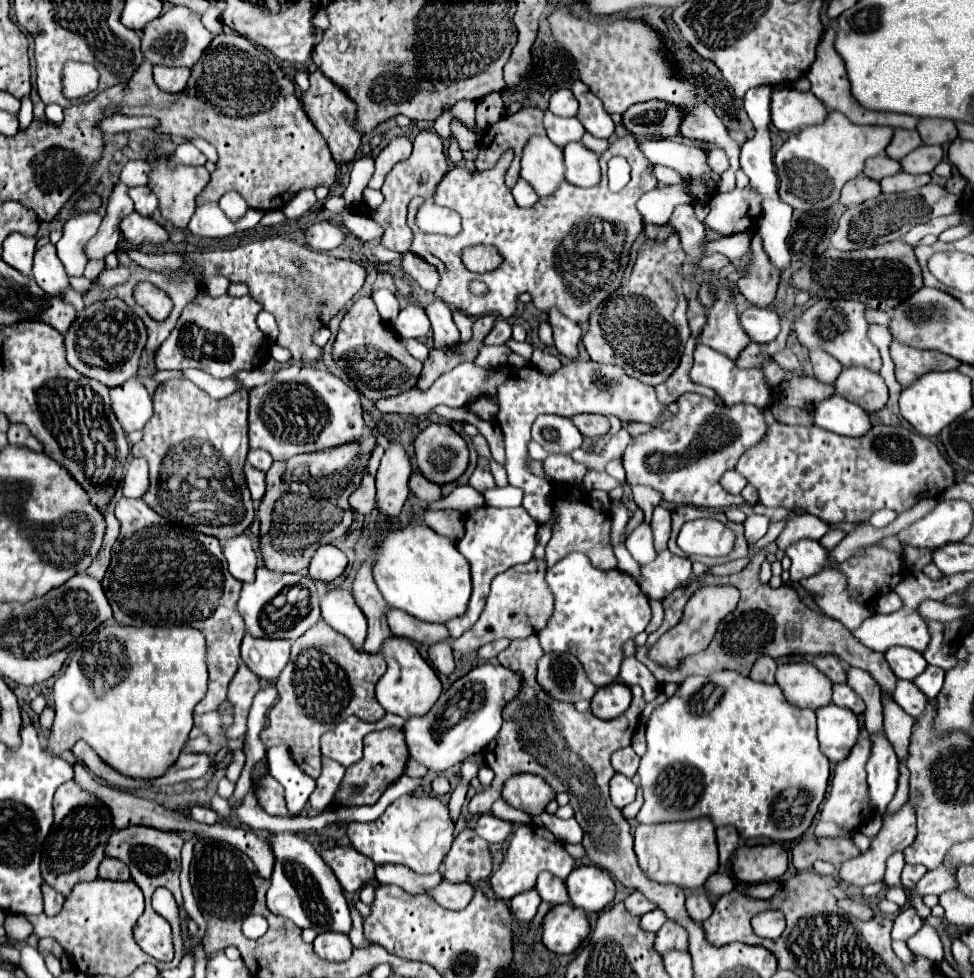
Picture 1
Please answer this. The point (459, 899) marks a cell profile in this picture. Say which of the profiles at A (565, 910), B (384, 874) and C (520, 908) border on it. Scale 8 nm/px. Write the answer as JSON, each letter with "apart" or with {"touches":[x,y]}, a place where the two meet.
{"A":"apart","B":{"touches":[434,886]},"C":"apart"}

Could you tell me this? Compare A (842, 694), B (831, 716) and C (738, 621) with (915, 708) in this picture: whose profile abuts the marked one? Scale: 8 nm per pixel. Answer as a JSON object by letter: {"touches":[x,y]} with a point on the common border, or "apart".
{"A":"apart","B":"apart","C":{"touches":[894,689]}}

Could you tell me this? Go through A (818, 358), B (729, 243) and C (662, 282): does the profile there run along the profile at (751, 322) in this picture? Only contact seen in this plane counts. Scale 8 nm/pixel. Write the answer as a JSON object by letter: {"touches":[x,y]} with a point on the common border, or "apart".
{"A":"apart","B":"apart","C":"apart"}

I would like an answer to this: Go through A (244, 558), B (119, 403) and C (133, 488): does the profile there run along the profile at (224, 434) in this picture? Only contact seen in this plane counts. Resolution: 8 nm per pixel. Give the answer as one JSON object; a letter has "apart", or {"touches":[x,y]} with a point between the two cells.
{"A":{"touches":[233,537]},"B":{"touches":[152,411]},"C":{"touches":[148,471]}}

